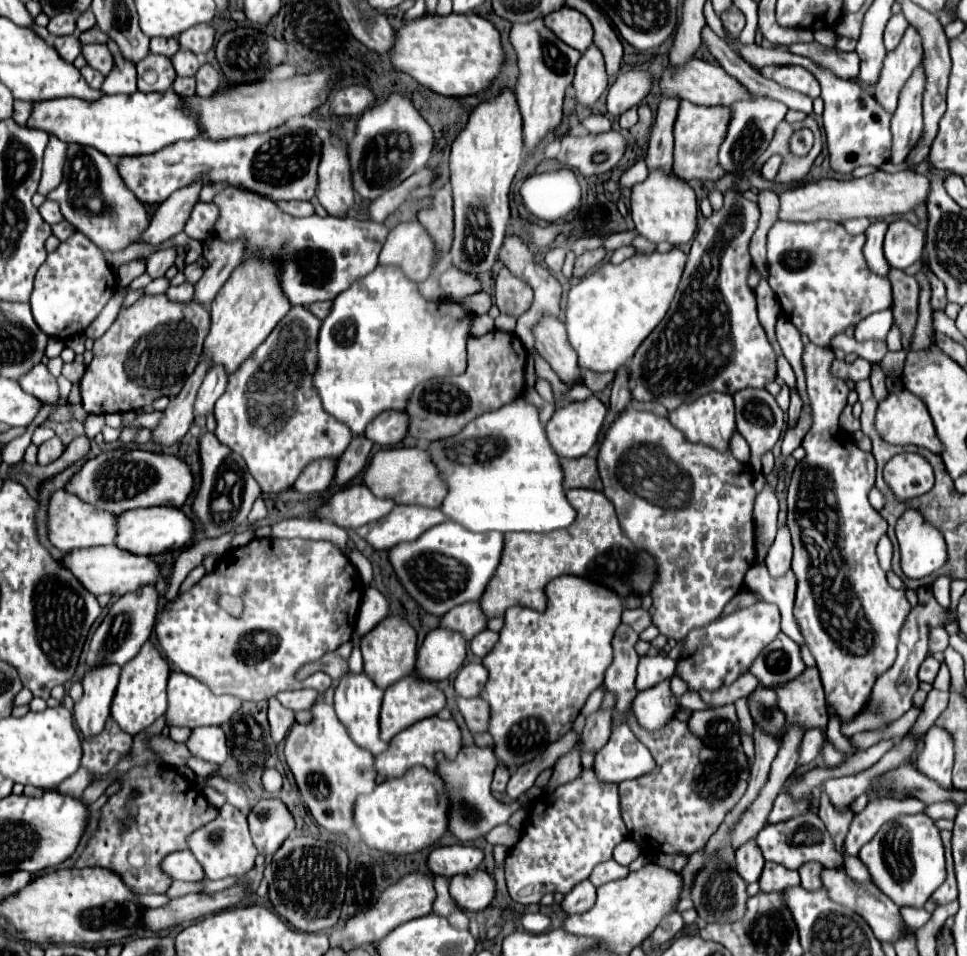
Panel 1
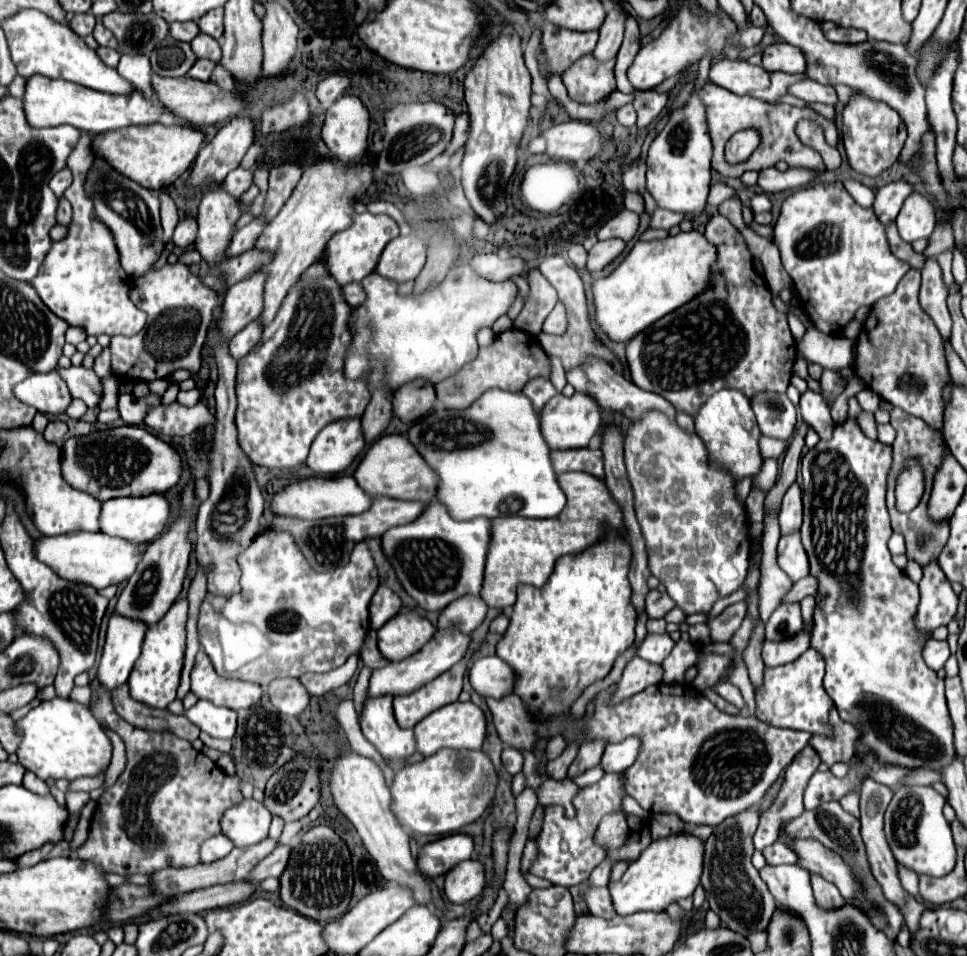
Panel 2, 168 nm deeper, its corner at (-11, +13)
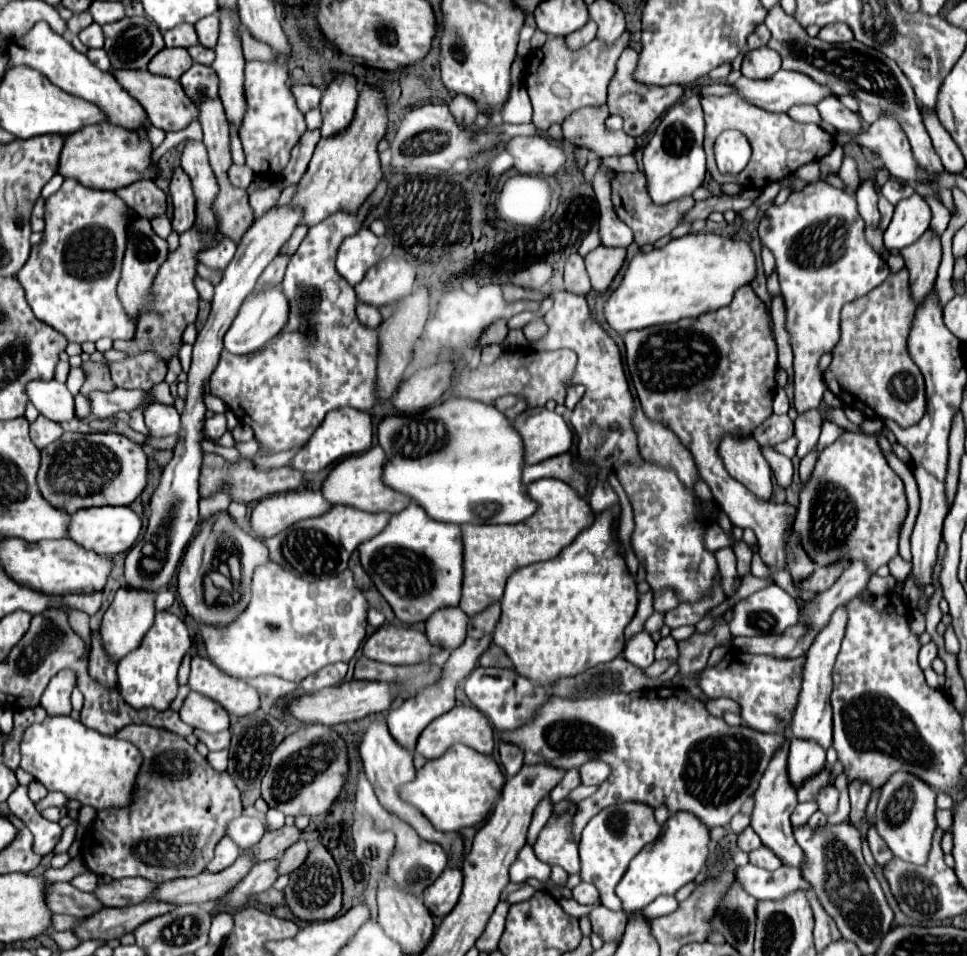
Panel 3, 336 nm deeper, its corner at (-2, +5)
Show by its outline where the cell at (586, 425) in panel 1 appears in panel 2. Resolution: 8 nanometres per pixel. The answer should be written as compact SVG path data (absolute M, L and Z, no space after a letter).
M575 392L571 398L557 394L557 396L553 396L553 400L549 400L549 404L545 404L539 420L541 420L541 432L543 432L545 440L549 440L549 448L553 448L553 450L585 448L589 444L591 436L599 430L601 410L595 404L595 400L585 394Z

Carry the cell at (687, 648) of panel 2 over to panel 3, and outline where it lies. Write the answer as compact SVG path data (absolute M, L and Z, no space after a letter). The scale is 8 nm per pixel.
M668 636L668 638L662 638L658 644L656 644L656 660L670 660L670 662L676 662L678 660L678 642Z

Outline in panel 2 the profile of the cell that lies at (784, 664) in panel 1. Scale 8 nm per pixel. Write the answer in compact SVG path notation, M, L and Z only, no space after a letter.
M779 604L765 624L765 638L783 640L801 630L801 606L799 604Z

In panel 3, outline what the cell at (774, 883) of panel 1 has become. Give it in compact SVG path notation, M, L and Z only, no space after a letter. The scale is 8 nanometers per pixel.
M764 846L750 854L750 864L766 868L766 870L776 870L782 866L780 860L776 860L776 856L772 856L772 852L768 852L768 848L764 848Z

